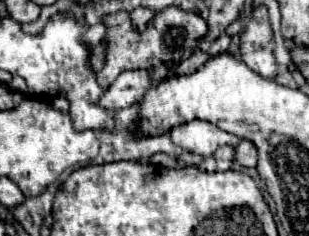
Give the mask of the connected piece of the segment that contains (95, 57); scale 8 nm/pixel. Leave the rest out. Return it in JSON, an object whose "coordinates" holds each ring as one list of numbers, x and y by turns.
{"coordinates":[[100,42,90,50,90,64,95,72,100,71,105,65,105,45]]}

